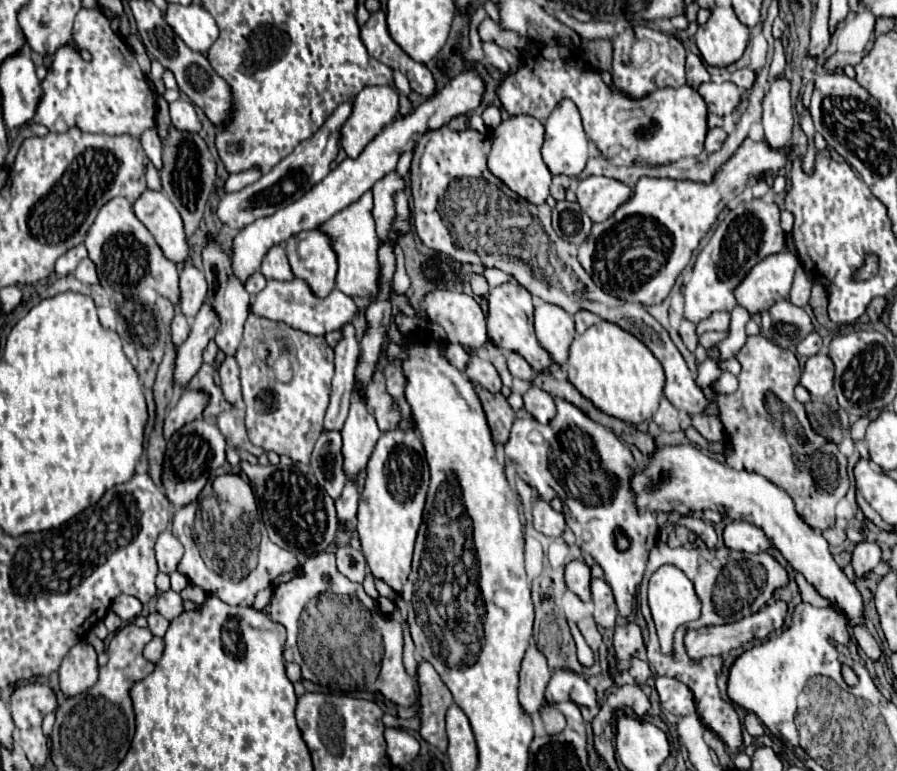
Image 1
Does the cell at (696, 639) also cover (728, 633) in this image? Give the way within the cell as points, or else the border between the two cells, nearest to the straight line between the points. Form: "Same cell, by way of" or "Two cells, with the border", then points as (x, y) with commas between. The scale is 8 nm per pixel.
Same cell, by way of (712, 638)

